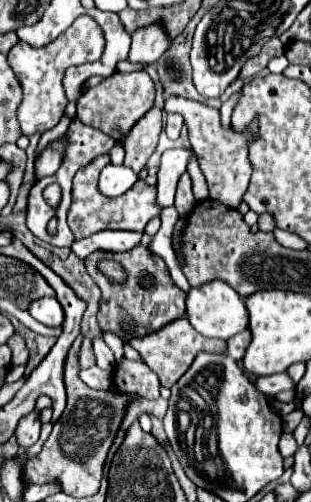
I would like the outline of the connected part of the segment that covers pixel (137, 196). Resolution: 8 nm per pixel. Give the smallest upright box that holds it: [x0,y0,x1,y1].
[69,154,159,238]

